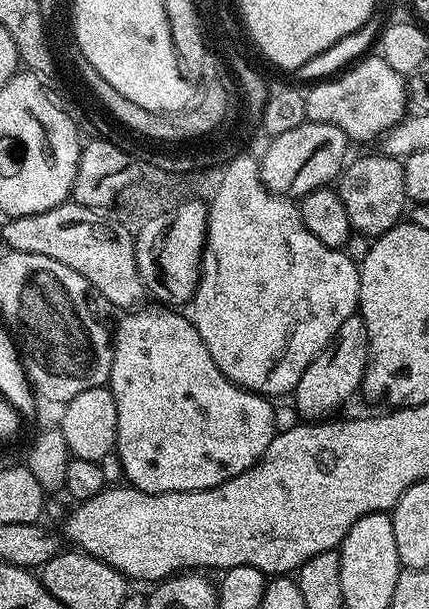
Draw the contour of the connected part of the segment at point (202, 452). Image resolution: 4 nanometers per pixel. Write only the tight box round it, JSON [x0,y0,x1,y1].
[109,307,275,493]

